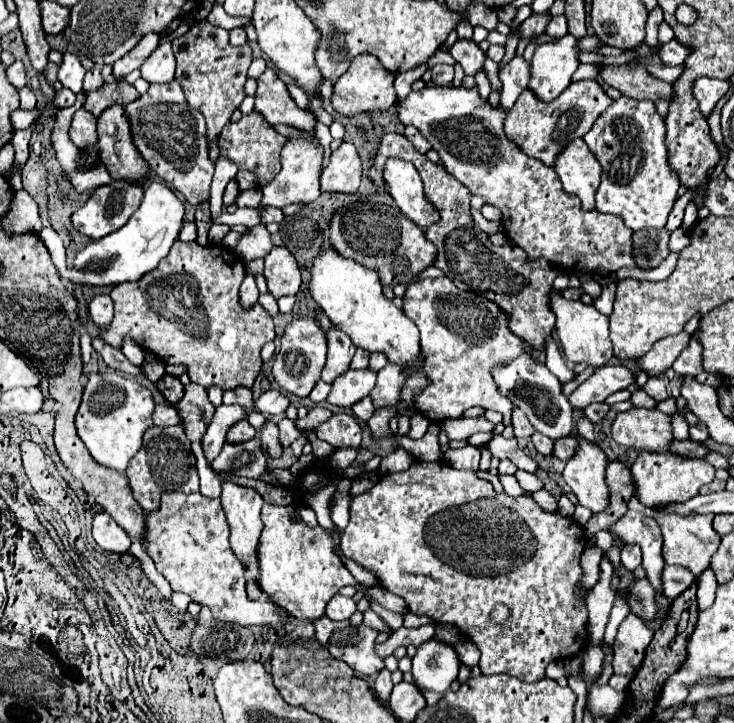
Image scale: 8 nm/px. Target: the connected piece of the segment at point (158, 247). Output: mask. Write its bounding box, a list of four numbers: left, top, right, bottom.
[60,180,184,288]

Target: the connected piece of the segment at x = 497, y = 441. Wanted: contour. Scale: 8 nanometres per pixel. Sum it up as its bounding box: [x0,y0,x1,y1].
[490,436,538,474]

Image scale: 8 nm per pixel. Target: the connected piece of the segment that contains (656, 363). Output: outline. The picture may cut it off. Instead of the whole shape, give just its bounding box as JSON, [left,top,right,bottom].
[638,332,690,378]

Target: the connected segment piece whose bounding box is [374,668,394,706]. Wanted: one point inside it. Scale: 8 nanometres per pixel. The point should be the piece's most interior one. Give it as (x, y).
(383, 684)

